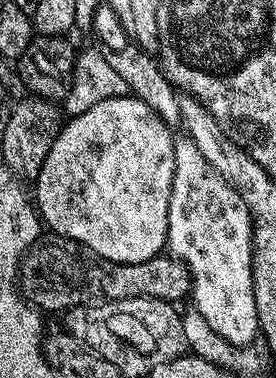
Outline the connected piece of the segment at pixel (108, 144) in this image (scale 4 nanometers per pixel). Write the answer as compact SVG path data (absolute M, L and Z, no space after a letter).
M134 96L103 100L103 104L95 104L95 108L87 108L87 112L72 115L62 125L61 131L54 138L47 152L47 160L43 160L43 168L38 172L35 185L35 205L37 213L44 225L54 230L56 237L77 243L103 262L118 262L119 264L143 264L143 260L158 257L166 249L165 233L167 232L167 212L171 204L171 188L175 176L175 152L173 151L174 131L163 119L151 110L143 100Z

